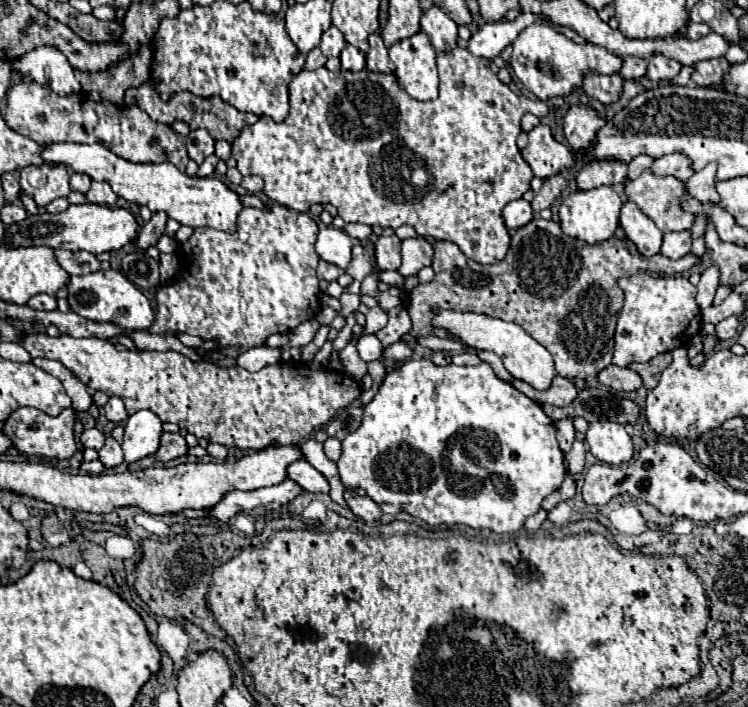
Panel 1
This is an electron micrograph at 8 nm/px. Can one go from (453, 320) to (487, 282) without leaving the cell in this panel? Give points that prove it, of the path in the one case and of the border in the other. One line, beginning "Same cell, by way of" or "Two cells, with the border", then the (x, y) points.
Two cells, with the border (448, 338), (448, 331), (431, 325), (431, 319), (434, 317), (432, 308), (484, 313), (489, 317), (517, 323), (521, 327)

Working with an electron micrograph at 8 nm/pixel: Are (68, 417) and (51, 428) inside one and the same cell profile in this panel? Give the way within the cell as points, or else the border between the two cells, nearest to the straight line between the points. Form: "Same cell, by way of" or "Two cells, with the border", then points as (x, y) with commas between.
Same cell, by way of (59, 421)

